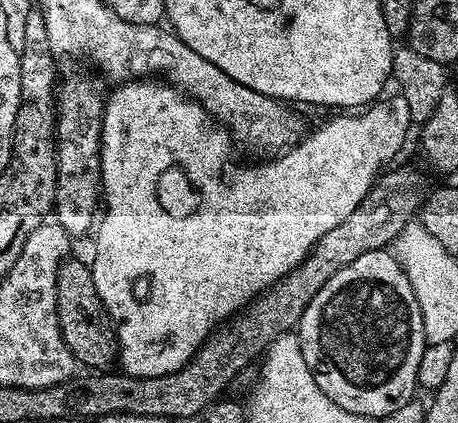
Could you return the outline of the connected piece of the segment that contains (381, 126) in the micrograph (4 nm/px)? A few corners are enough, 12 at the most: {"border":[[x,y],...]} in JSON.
{"border":[[121,83],[90,259],[123,375],[182,370],[342,226],[399,94],[232,161]]}

